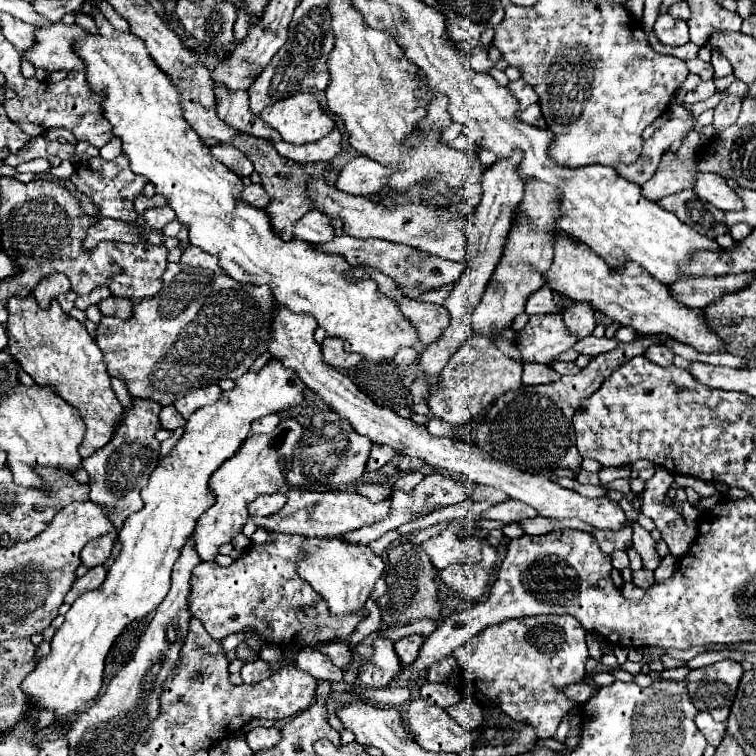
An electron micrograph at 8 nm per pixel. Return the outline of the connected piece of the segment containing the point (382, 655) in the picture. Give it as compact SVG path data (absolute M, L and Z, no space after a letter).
M379 637L373 643L375 651L371 655L371 659L367 659L367 663L363 663L363 667L359 669L359 681L367 687L387 687L391 683L391 679L401 671L399 667L399 659L395 655L393 649L393 641Z

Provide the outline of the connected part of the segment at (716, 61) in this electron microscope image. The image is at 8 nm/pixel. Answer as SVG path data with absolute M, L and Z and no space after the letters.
M713 51L711 65L715 67L715 77L727 77L727 75L733 73L733 71L731 71L731 63L729 63L723 55L719 55L719 51Z

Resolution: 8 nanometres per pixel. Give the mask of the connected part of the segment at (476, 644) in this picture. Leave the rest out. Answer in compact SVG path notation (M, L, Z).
M571 615L507 619L483 629L475 639L455 649L455 659L461 667L461 691L471 699L477 691L497 697L507 715L535 727L541 739L553 737L563 715L577 705L561 689L583 681L587 657L585 629Z

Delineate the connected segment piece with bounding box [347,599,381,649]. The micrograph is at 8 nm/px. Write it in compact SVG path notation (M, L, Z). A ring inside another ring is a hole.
M369 599L365 603L365 608L368 609L369 616L359 622L354 632L347 639L347 643L351 649L380 626L381 609L379 609L376 601Z

